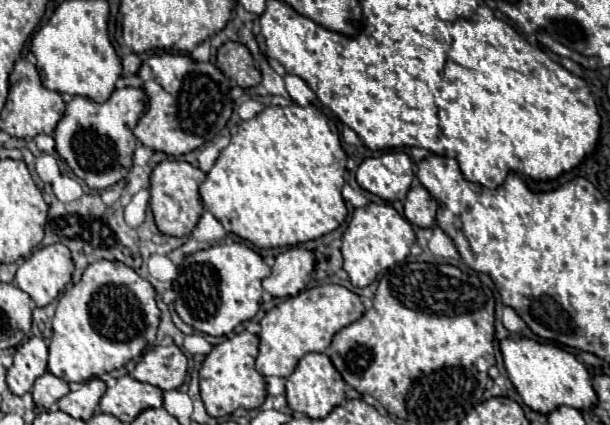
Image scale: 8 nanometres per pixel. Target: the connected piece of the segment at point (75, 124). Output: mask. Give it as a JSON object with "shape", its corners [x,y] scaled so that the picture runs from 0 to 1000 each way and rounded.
{"shape":[[[187,209],[170,242],[154,242],[138,228],[111,238],[98,280],[89,332],[98,374],[134,421],[148,445],[174,445],[203,421],[216,393],[223,322],[216,313],[223,285],[239,256],[239,219],[233,209]]]}

